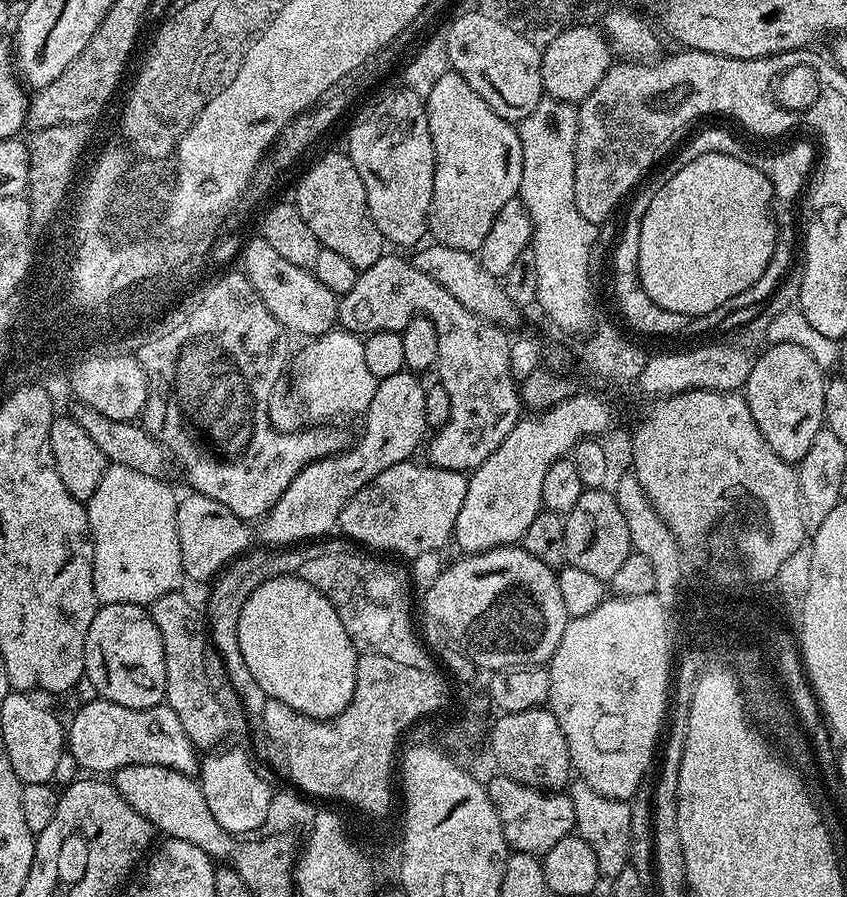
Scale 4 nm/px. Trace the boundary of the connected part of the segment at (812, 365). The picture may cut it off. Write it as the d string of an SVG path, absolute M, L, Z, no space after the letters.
M768 344L765 352L758 355L752 361L752 369L748 375L748 381L743 386L742 395L744 400L750 406L750 414L754 414L754 422L758 422L758 430L762 430L762 438L766 438L766 442L783 458L789 462L799 462L810 449L810 444L814 441L814 436L825 427L824 420L824 390L826 385L825 369L818 366L818 362L814 362L814 358L810 358L810 354L806 354L806 350L802 350L802 346L794 346L793 344Z

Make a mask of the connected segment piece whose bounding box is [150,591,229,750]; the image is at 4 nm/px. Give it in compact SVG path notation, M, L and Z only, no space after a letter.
M183 591L162 594L162 598L158 598L150 606L152 621L154 626L158 626L158 634L162 634L162 650L166 654L164 698L174 714L178 714L178 722L182 722L192 745L200 750L212 750L223 740L224 732L229 731L229 719L224 716L221 703L215 698L214 690L207 680L204 662L205 617L201 609L199 612L184 595Z

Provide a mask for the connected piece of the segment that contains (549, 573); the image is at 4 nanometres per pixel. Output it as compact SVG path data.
M523 546L491 548L486 552L464 554L461 560L444 568L424 592L424 612L456 643L455 647L469 656L477 669L526 668L544 666L551 660L568 625L569 616L558 590L556 572L546 567Z

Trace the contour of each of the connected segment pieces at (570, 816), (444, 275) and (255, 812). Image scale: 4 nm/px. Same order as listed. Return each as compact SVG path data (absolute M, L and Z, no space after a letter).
M495 775L486 780L488 797L498 810L502 834L512 852L543 858L550 850L554 850L557 842L562 842L562 838L573 835L576 819L571 795L560 790L531 788L509 776Z
M432 242L429 245L429 248L421 247L421 252L416 257L411 257L410 263L415 268L434 278L434 282L438 282L438 286L442 286L446 294L458 298L458 302L462 302L466 310L487 320L489 324L509 326L508 324L515 322L518 309L512 305L510 298L506 298L503 283L497 277L486 274L486 270L482 270L479 255L466 250L454 250L454 246L445 244Z
M219 752L205 755L208 757L204 756L199 761L198 783L200 793L206 798L206 806L210 806L214 822L218 822L222 830L233 837L244 838L259 833L265 827L273 789L268 789L267 782L256 773L254 765L244 761L242 753Z

